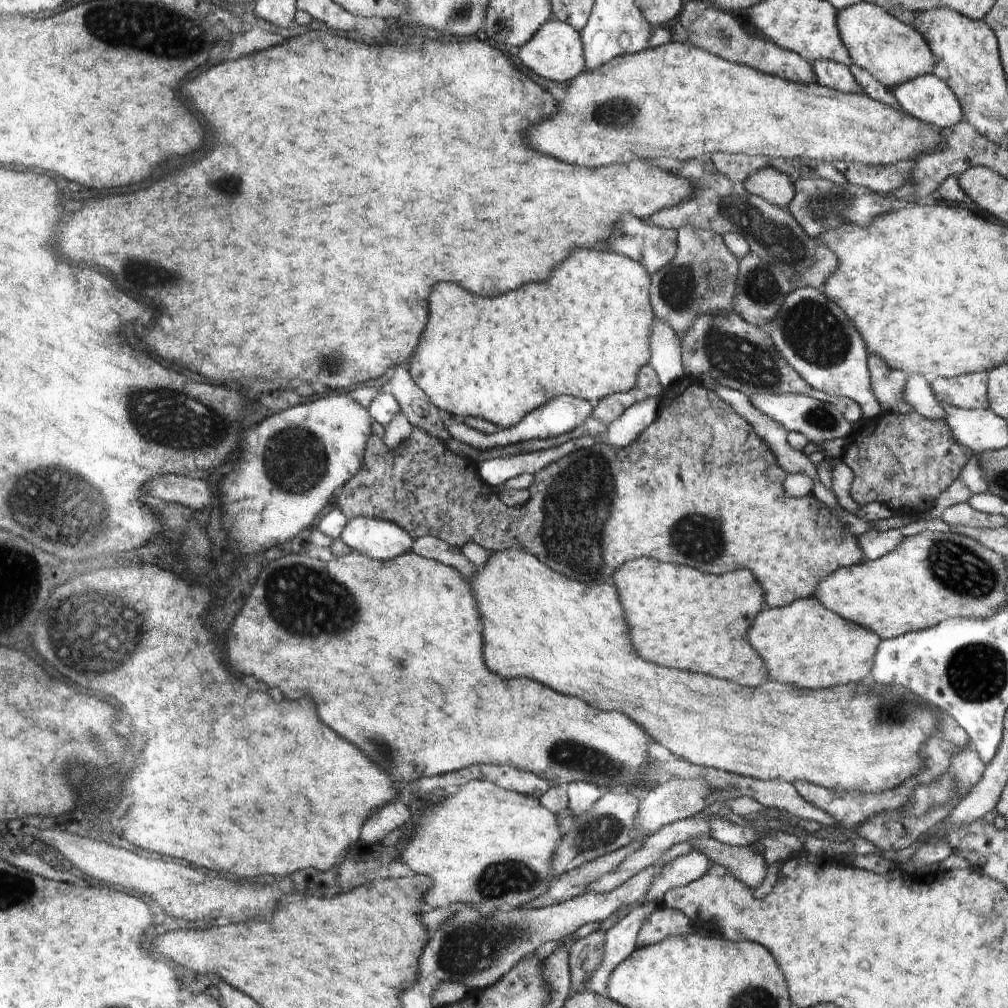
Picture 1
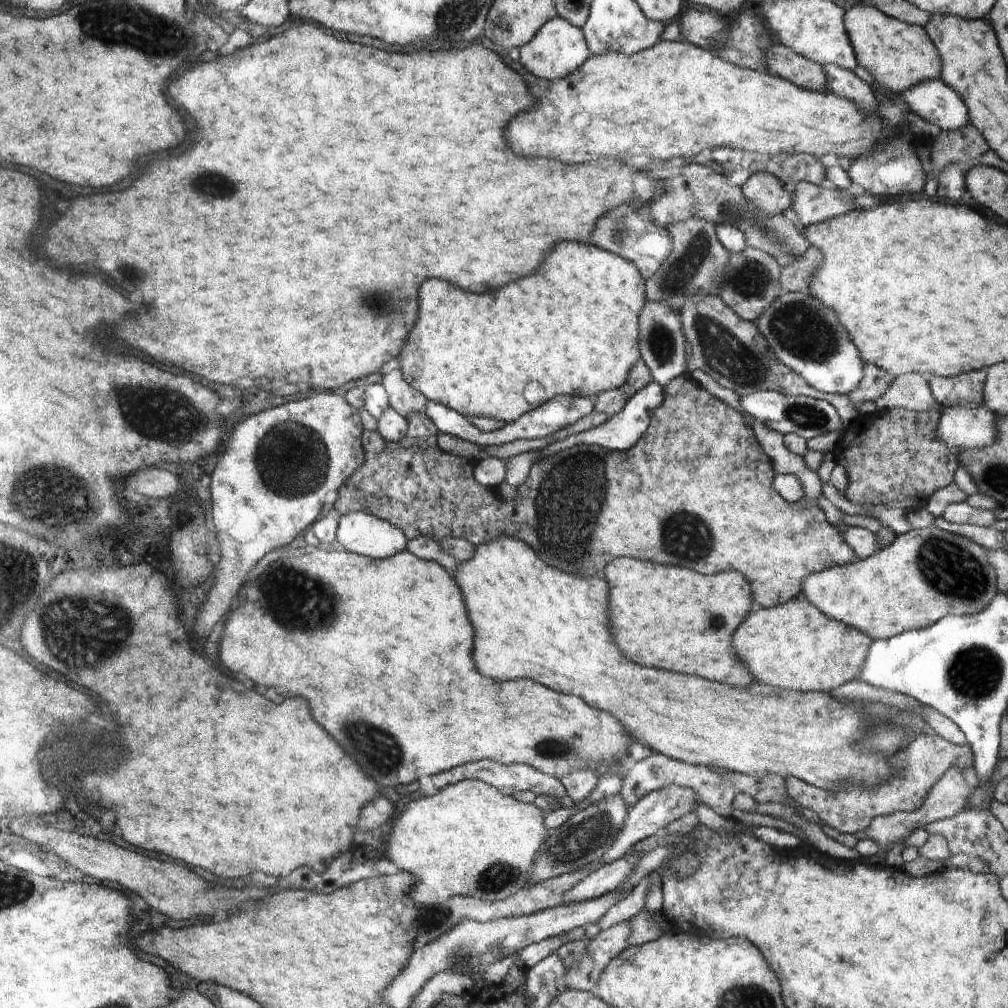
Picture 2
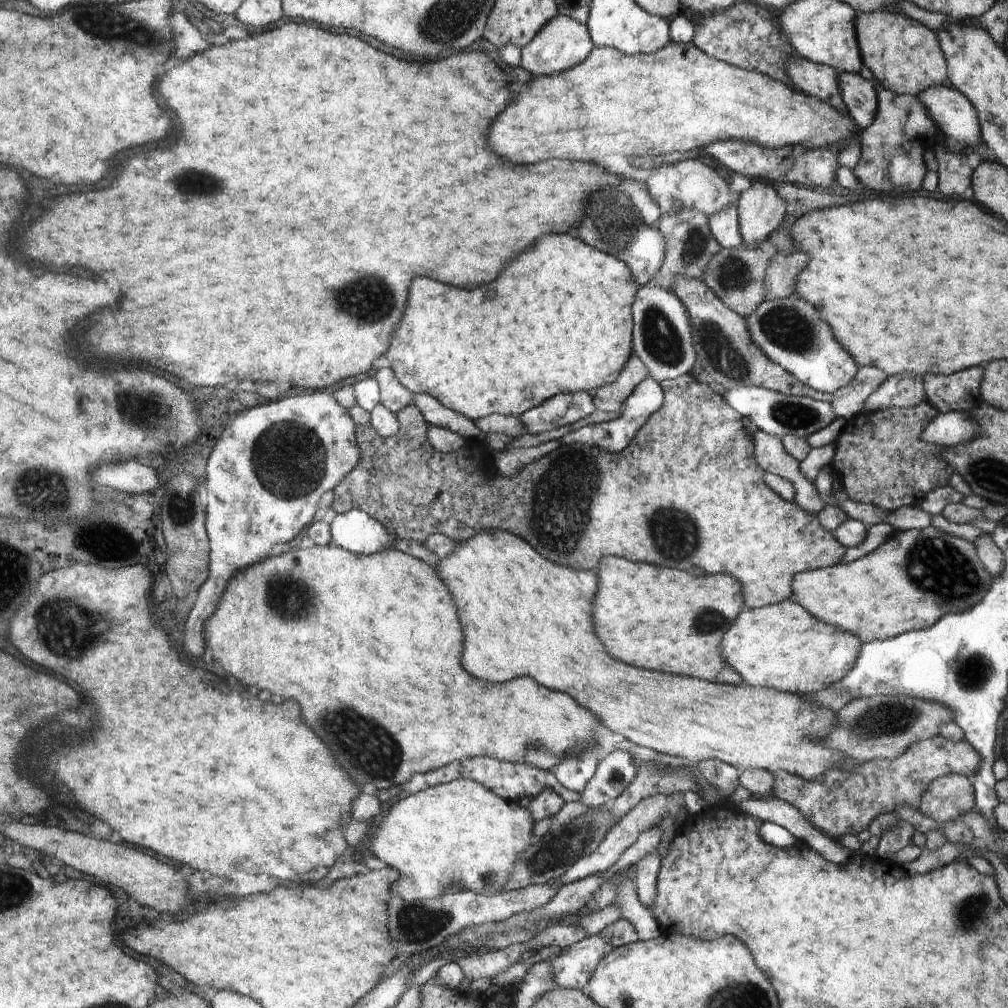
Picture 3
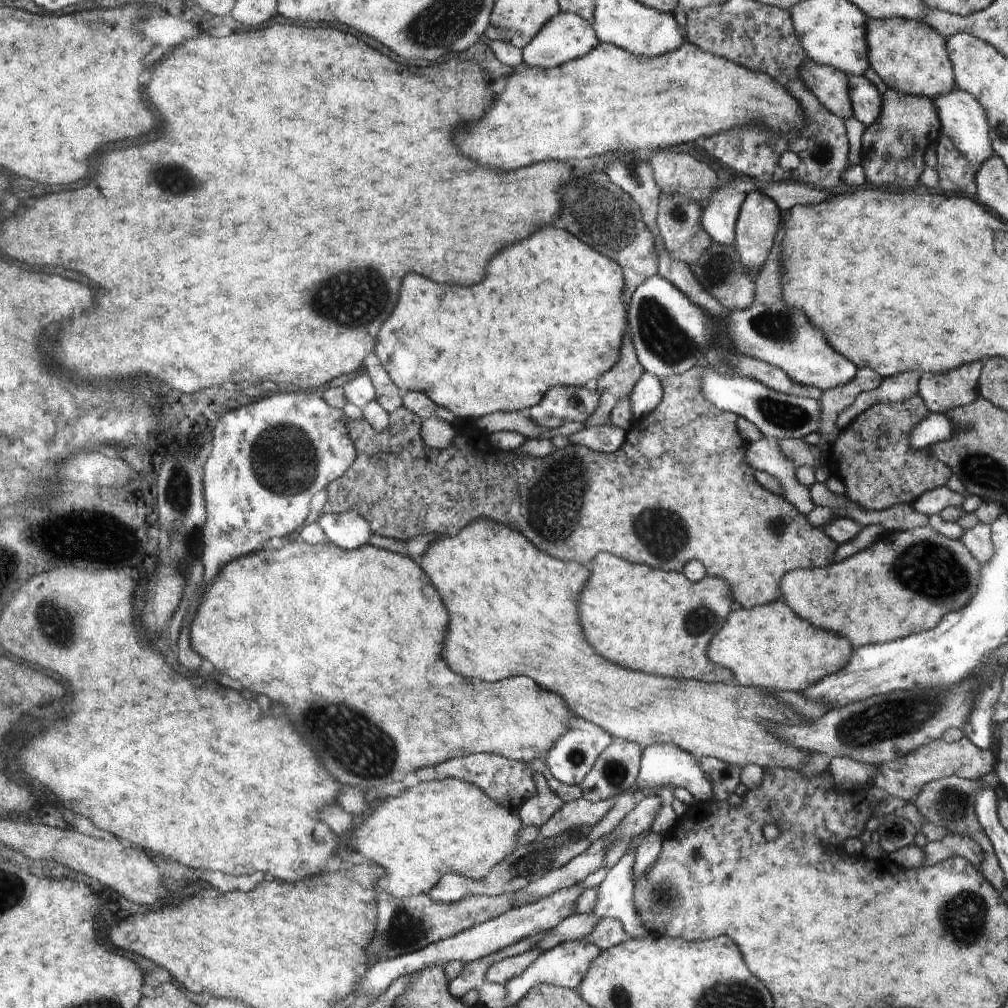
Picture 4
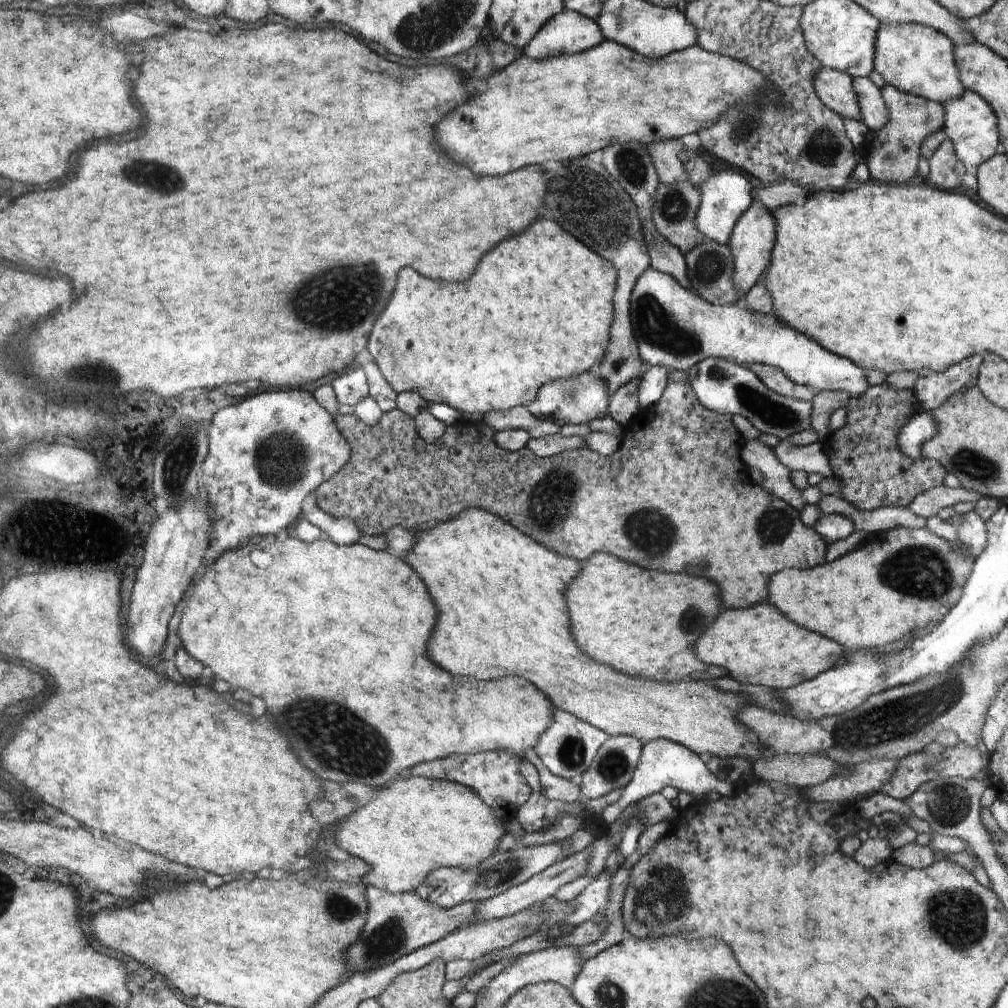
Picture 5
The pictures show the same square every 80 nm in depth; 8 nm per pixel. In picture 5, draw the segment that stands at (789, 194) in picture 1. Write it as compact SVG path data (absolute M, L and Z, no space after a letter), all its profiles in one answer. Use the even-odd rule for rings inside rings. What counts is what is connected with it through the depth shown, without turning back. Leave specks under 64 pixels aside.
M762 202L754 203L738 221L728 244L733 254L735 286L742 293L740 298L744 298L745 294L757 285L761 275L772 264L772 253L776 246L776 239L777 222L773 214L766 209Z

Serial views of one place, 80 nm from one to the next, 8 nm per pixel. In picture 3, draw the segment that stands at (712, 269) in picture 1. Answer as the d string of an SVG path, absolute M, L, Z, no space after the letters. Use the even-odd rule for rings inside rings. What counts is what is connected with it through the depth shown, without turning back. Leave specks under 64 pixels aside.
M681 208L676 213L661 215L659 231L665 237L666 254L664 264L656 278L650 280L650 285L660 285L663 289L675 292L675 280L679 276L690 277L702 281L705 278L706 267L710 259L721 250L721 245L713 236L709 227L709 217L694 209Z

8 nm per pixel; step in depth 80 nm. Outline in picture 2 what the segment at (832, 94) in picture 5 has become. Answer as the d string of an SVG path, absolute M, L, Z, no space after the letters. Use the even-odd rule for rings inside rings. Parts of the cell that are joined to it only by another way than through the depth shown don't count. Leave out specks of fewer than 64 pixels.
M771 44L765 52L765 70L811 91L828 91L825 69L782 44Z

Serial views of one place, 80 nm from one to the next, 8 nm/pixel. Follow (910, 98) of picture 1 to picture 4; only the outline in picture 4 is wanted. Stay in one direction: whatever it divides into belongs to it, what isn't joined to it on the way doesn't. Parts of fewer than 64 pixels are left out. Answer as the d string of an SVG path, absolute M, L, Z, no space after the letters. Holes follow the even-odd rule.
M955 87L948 94L936 96L931 100L934 100L936 110L938 110L941 134L954 144L956 150L968 160L973 169L977 169L994 154L989 117L986 116L986 110L982 108L982 104L976 100L976 96Z

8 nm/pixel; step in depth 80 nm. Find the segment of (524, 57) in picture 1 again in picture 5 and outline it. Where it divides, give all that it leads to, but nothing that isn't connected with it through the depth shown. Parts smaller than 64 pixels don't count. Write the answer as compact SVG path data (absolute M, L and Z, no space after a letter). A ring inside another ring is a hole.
M566 8L537 32L521 55L536 60L573 55L589 51L604 41L597 21Z

